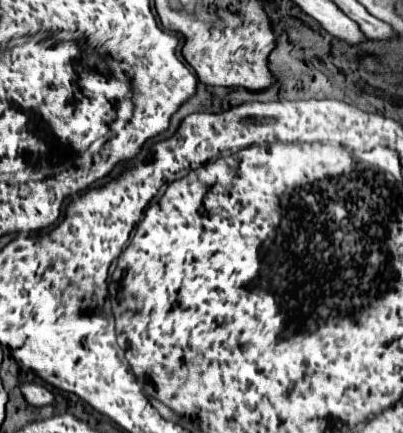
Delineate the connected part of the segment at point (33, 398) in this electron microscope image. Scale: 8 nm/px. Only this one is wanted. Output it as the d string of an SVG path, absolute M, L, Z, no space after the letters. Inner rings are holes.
M23 384L21 392L23 392L23 396L27 398L27 402L29 402L31 406L37 406L37 408L49 406L49 404L55 402L55 396L53 396L47 388L37 386L37 384Z

